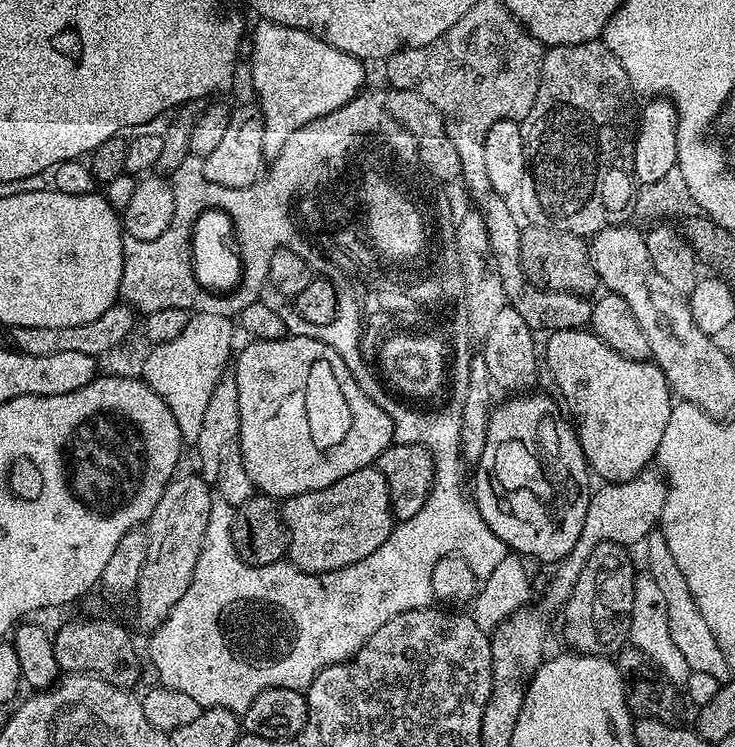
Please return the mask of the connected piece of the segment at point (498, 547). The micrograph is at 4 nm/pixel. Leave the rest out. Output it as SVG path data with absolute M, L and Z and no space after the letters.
M462 415L456 420L396 420L392 423L395 443L421 444L430 450L436 473L426 506L422 506L414 518L399 521L390 538L386 538L370 558L362 558L362 562L354 562L354 566L342 566L337 572L313 574L295 568L291 562L266 566L247 564L234 550L232 541L236 509L221 496L213 495L210 519L206 521L206 538L198 554L194 578L190 578L192 588L188 588L184 600L179 601L180 608L170 610L166 619L149 635L152 637L148 640L146 660L152 663L160 679L157 681L170 690L182 690L182 694L194 698L201 709L228 708L242 714L262 690L307 690L323 668L351 660L378 626L411 608L429 607L434 600L431 575L440 559L460 556L477 574L494 570L502 555L502 545L476 509L475 499L464 493L466 465L460 457L461 423Z

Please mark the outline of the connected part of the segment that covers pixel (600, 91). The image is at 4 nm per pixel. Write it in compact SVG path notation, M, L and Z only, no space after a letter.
M600 40L570 46L549 47L544 54L538 98L530 114L519 121L525 146L525 170L518 191L519 211L529 225L546 226L575 236L591 238L613 224L623 224L632 208L634 185L634 146L638 123L638 103L622 62L614 58Z

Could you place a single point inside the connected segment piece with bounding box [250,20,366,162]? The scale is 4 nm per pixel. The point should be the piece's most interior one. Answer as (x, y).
(298, 78)

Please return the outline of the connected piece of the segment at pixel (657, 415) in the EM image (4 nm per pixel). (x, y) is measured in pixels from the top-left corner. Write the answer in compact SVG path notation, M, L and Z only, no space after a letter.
M575 328L574 330L558 330L557 332L551 333L547 337L548 345L543 345L542 348L542 360L548 363L548 372L552 375L552 380L556 383L556 388L560 391L559 399L565 400L568 403L568 408L572 411L571 419L574 421L574 427L576 429L576 435L580 438L580 445L584 451L584 456L588 460L589 469L593 473L596 472L601 477L601 481L610 484L621 484L626 482L630 478L634 478L638 475L640 471L644 468L649 467L655 461L656 451L658 446L662 442L662 434L666 430L666 422L670 422L670 410L672 409L674 399L673 391L668 387L666 378L662 374L662 370L658 367L655 362L651 359L646 360L631 360L626 358L622 354L618 354L614 350L610 350L610 346L606 346L606 342L602 342L602 338L598 338L590 330L585 330L583 328Z

